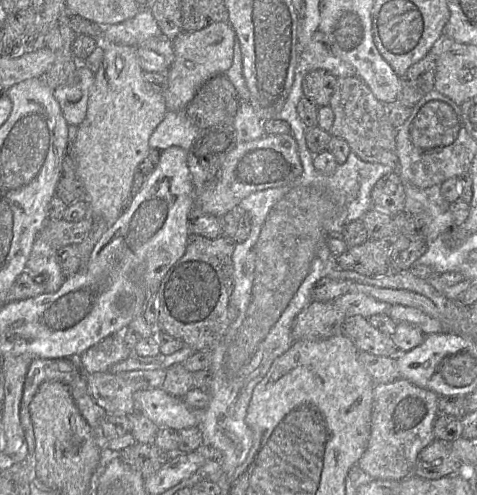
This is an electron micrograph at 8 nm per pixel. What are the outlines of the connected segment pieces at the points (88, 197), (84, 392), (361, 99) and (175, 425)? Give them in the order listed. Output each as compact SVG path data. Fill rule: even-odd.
M105 44L104 56L90 88L86 116L78 126L69 153L84 190L84 201L91 213L101 216L111 226L122 214L131 197L134 174L150 150L148 140L167 113L163 95L151 89L143 78L137 47Z
M32 359L26 374L23 395L20 404L20 422L23 429L25 441L27 443L26 463L32 470L32 477L34 477L35 468L35 438L33 434L33 425L31 421L29 406L39 387L45 382L52 381L60 382L67 386L81 415L87 424L93 430L97 431L97 433L102 420L106 416L105 410L98 406L90 395L87 388L85 373L81 370L79 364L74 359Z
M359 77L338 78L329 106L334 113L334 122L330 132L333 137L346 141L351 152L361 160L383 164L393 171L398 171L397 130L386 115L385 103L379 101Z
M162 388L140 389L133 397L136 412L149 418L159 428L178 432L198 425L198 413L191 410L182 398L171 396Z

